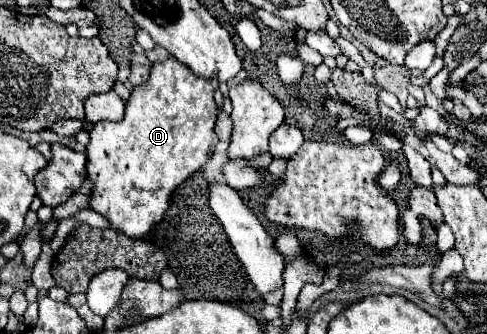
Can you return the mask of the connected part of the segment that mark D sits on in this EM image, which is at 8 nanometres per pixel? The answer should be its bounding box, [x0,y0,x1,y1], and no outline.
[87,59,217,239]

